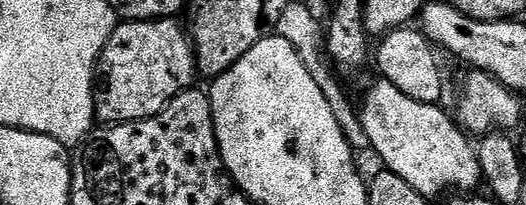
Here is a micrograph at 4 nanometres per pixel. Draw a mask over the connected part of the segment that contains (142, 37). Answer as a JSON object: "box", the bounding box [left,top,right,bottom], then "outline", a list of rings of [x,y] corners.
{"box":[94,18,196,126],"outline":[[[174,18],[165,20],[128,20],[119,23],[108,38],[94,67],[94,115],[102,126],[127,124],[137,120],[147,120],[160,114],[166,105],[183,90],[195,87],[196,61],[194,45],[187,29],[178,25]]]}

